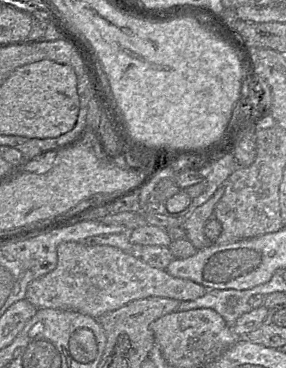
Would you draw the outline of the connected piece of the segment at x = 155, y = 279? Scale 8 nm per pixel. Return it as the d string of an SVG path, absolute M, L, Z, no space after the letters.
M63 242L57 248L57 256L56 268L33 280L27 287L25 299L37 309L76 311L99 318L133 300L166 297L190 301L208 291L191 280L173 277L166 270L150 266L137 253L128 253L110 245Z

